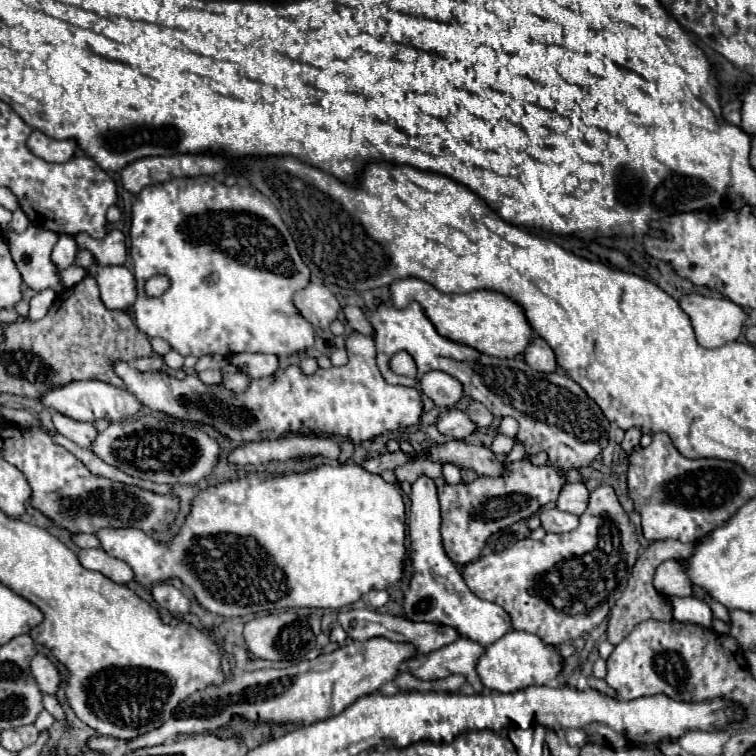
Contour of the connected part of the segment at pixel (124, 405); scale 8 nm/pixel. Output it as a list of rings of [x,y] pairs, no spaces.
[[[77,380],[73,384],[65,384],[61,388],[51,388],[49,392],[45,392],[45,396],[39,398],[39,402],[49,410],[61,412],[79,422],[95,422],[101,418],[105,418],[109,422],[117,422],[117,420],[133,416],[141,410],[141,404],[135,400],[133,394],[129,394],[123,388],[115,388],[111,384],[99,382],[99,380]]]

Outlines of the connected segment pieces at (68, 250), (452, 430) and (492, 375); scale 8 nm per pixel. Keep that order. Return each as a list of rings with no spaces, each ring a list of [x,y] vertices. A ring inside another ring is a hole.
[[[59,236],[59,242],[55,244],[53,252],[51,252],[51,260],[55,264],[55,268],[61,272],[65,268],[69,268],[75,262],[75,254],[77,254],[77,244],[73,236]]]
[[[447,410],[447,412],[441,412],[439,414],[439,420],[437,420],[437,430],[445,436],[451,436],[455,440],[463,440],[467,438],[469,434],[473,434],[475,430],[475,424],[469,420],[469,416],[461,410]]]
[[[413,302],[405,310],[397,310],[393,306],[383,304],[369,314],[369,322],[375,328],[375,342],[379,342],[377,366],[389,384],[403,384],[411,388],[419,386],[423,374],[433,370],[433,360],[441,358],[443,362],[437,368],[457,378],[463,384],[465,396],[485,404],[493,418],[513,416],[519,422],[519,434],[515,440],[519,440],[529,454],[545,452],[549,456],[549,462],[561,472],[591,466],[591,462],[607,446],[609,440],[607,418],[603,416],[601,408],[587,396],[587,392],[567,374],[535,372],[525,364],[525,360],[521,360],[521,356],[503,360],[481,354],[459,342],[451,342],[437,334],[435,326],[429,322],[429,318],[425,316],[417,302]],[[401,350],[409,352],[411,358],[415,360],[417,376],[411,378],[391,372],[389,360]]]

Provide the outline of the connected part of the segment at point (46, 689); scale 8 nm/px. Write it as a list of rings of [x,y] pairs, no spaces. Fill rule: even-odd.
[[[35,654],[31,660],[31,676],[37,680],[37,686],[43,694],[55,694],[59,688],[59,672],[57,668],[43,656]]]

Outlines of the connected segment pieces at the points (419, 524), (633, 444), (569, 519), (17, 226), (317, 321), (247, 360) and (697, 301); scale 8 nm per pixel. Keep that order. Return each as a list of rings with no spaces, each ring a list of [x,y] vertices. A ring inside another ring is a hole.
[[[421,476],[413,484],[411,514],[409,514],[409,540],[411,540],[411,582],[403,592],[403,616],[413,622],[431,622],[451,626],[461,638],[469,638],[481,646],[489,646],[507,634],[511,628],[509,614],[487,600],[477,598],[461,578],[461,572],[447,558],[441,544],[441,516],[437,488],[431,478]]]
[[[629,428],[629,430],[625,432],[625,440],[623,440],[621,448],[623,448],[627,454],[631,454],[631,452],[639,446],[639,438],[641,438],[641,430],[639,430],[639,428]]]
[[[557,508],[541,512],[541,526],[545,532],[571,532],[577,528],[577,524],[579,524],[577,516],[561,512]]]
[[[17,208],[17,210],[13,212],[13,220],[11,220],[9,228],[11,228],[13,232],[23,232],[27,226],[29,226],[29,220],[27,220],[27,216],[23,214],[23,210],[21,210],[21,208]]]
[[[313,282],[307,288],[295,292],[293,302],[301,316],[309,324],[313,324],[313,328],[329,328],[329,324],[337,318],[341,310],[335,294],[327,286]]]
[[[235,354],[229,358],[233,366],[239,368],[239,372],[245,372],[249,378],[265,378],[277,372],[279,360],[273,354]]]
[[[689,294],[679,298],[681,310],[689,316],[697,342],[703,348],[719,348],[739,338],[747,314],[727,298]]]

